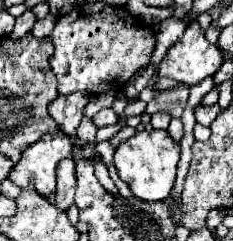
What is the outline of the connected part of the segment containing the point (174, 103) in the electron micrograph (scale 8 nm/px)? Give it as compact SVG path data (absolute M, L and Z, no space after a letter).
M180 86L180 88L172 88L172 90L162 90L154 96L152 102L148 102L146 112L154 114L154 112L166 112L172 118L180 118L182 110L186 106L188 100L188 86Z

